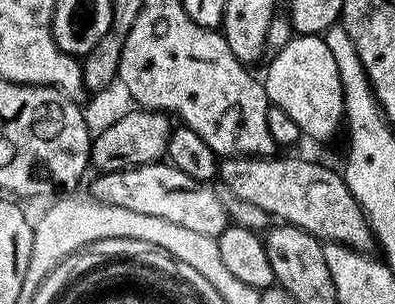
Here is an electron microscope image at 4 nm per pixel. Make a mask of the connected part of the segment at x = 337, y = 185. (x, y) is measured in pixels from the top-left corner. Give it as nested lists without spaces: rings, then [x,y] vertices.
[[[225,157],[219,163],[219,183],[222,183],[242,204],[250,203],[266,211],[274,220],[290,227],[298,227],[326,243],[341,243],[351,250],[372,252],[375,247],[373,230],[351,189],[347,189],[344,174],[332,171],[309,159],[277,159],[278,157]]]

